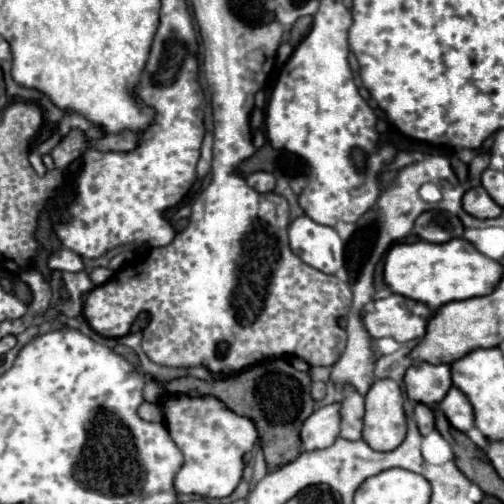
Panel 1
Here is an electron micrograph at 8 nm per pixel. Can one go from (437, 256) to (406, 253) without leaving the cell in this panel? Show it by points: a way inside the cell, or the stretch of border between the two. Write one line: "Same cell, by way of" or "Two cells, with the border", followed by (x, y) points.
Same cell, by way of (421, 252)

